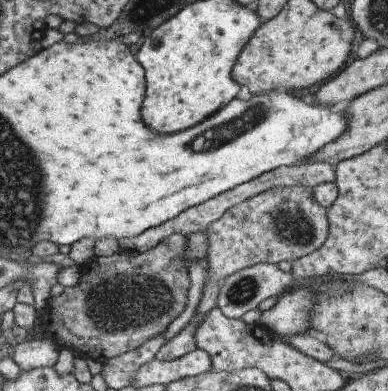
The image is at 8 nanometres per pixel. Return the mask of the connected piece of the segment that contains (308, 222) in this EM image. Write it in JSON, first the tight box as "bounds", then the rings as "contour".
{"bounds":[154,187,328,361],"contour":[[[273,187],[235,203],[216,218],[204,230],[206,238],[205,258],[207,267],[200,299],[194,316],[176,335],[157,349],[154,358],[172,361],[196,348],[196,327],[206,314],[216,306],[216,298],[222,280],[242,268],[257,264],[276,265],[279,261],[300,259],[317,250],[328,235],[326,209],[319,206],[312,192],[313,187]]]}

